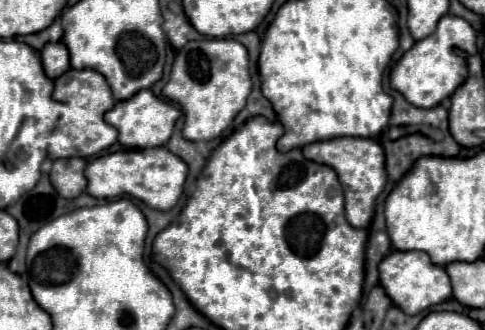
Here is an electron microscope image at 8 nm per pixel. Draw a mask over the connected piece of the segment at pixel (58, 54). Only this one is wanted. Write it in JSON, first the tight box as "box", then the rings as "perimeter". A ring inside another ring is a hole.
{"box":[41,41,71,79],"perimeter":[[[61,41],[59,43],[47,43],[41,49],[41,61],[43,61],[43,69],[49,75],[49,79],[61,77],[71,67],[69,65],[69,51]]]}

